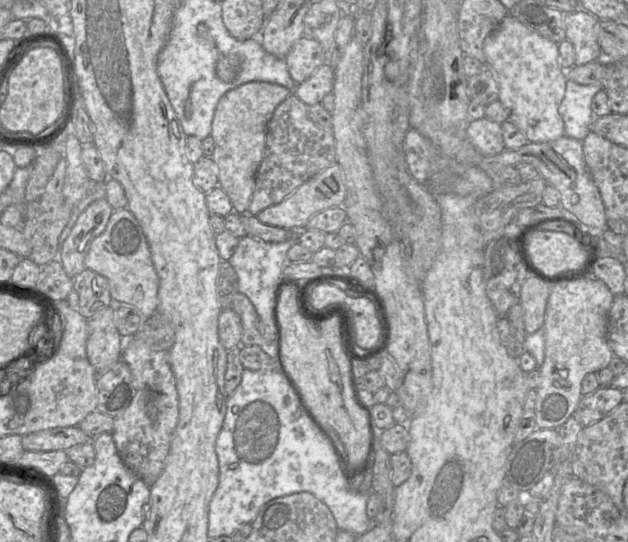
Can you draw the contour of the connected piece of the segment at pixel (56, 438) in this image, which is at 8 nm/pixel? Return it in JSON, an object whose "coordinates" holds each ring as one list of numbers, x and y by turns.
{"coordinates":[[79,426,57,427,22,436,22,446,25,451,67,450,87,442,92,442,92,437]]}

